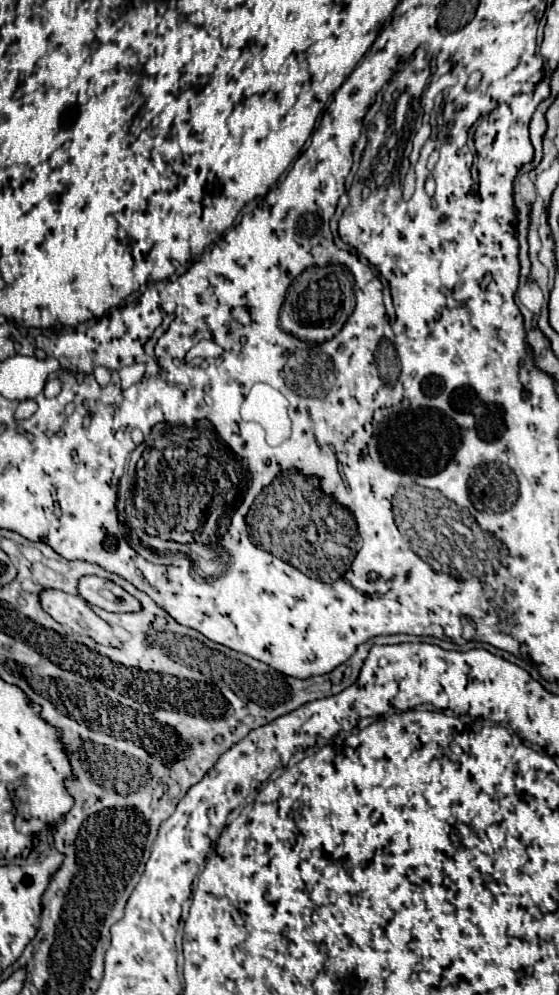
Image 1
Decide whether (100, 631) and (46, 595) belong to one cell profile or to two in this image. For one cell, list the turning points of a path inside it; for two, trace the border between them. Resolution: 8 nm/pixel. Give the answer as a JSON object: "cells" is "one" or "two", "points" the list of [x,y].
{"cells":"one","points":[[83,619]]}

